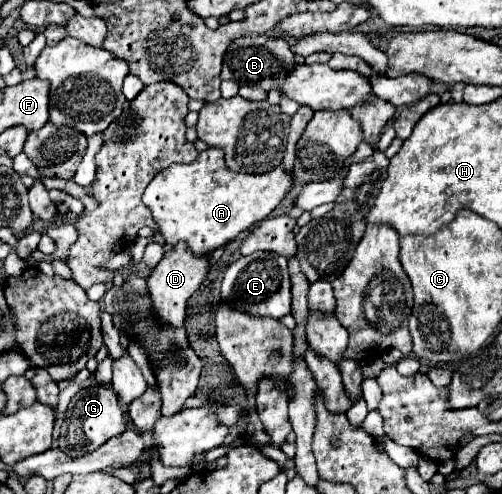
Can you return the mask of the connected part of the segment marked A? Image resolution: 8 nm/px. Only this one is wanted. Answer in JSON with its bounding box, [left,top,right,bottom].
[143,148,293,256]

